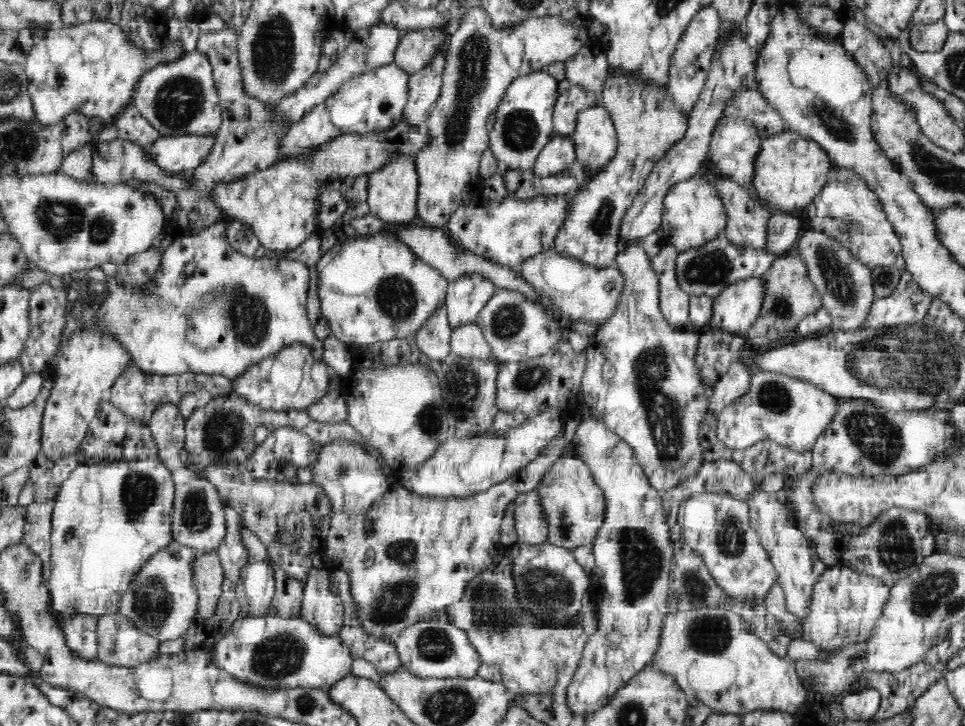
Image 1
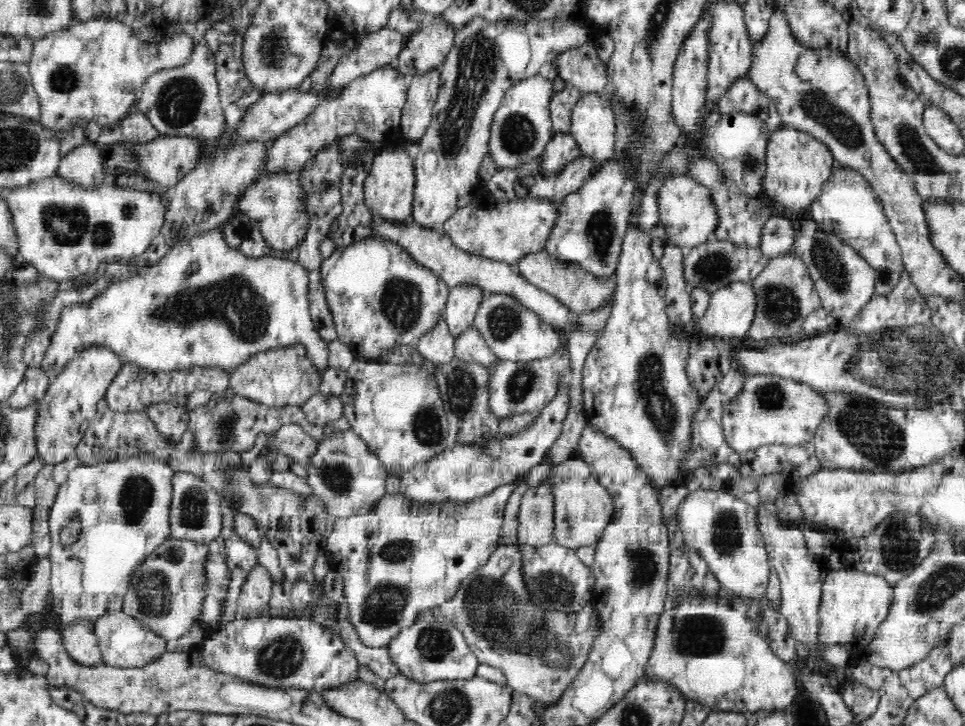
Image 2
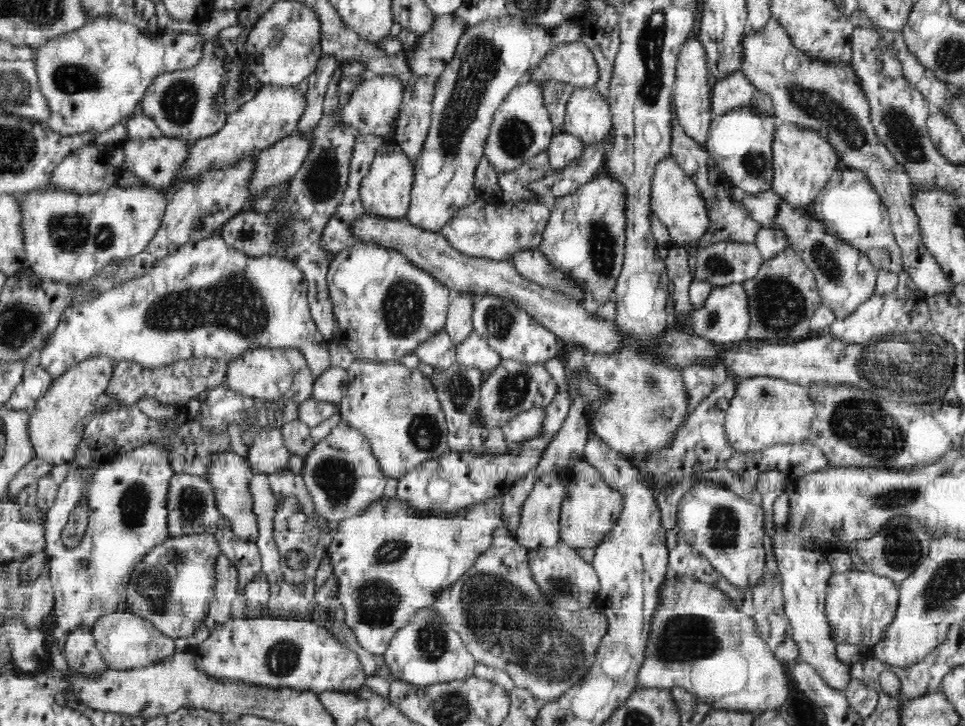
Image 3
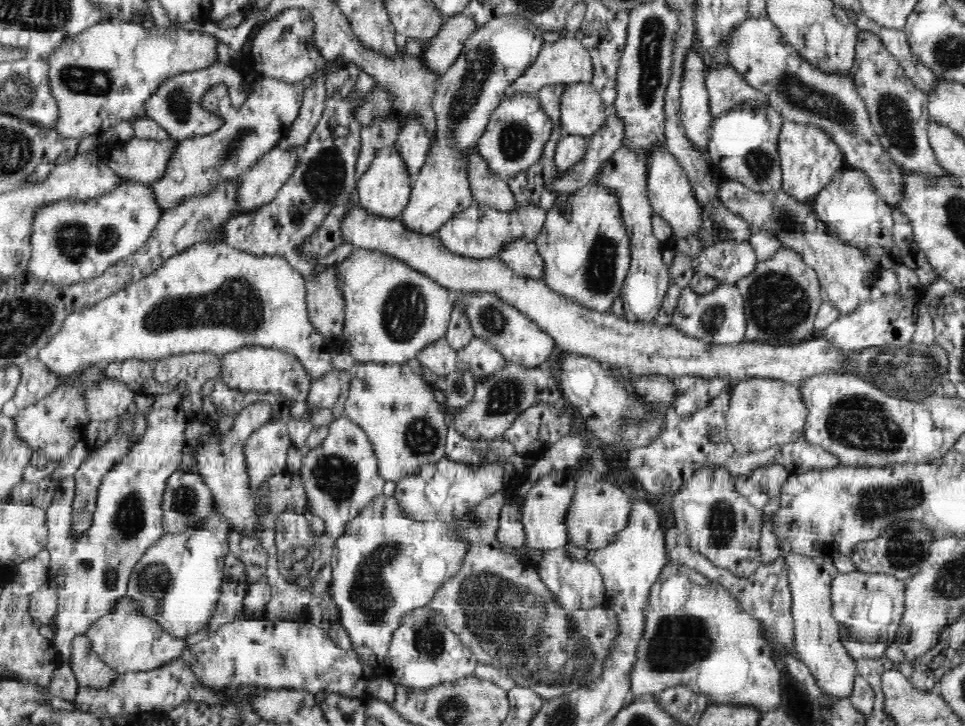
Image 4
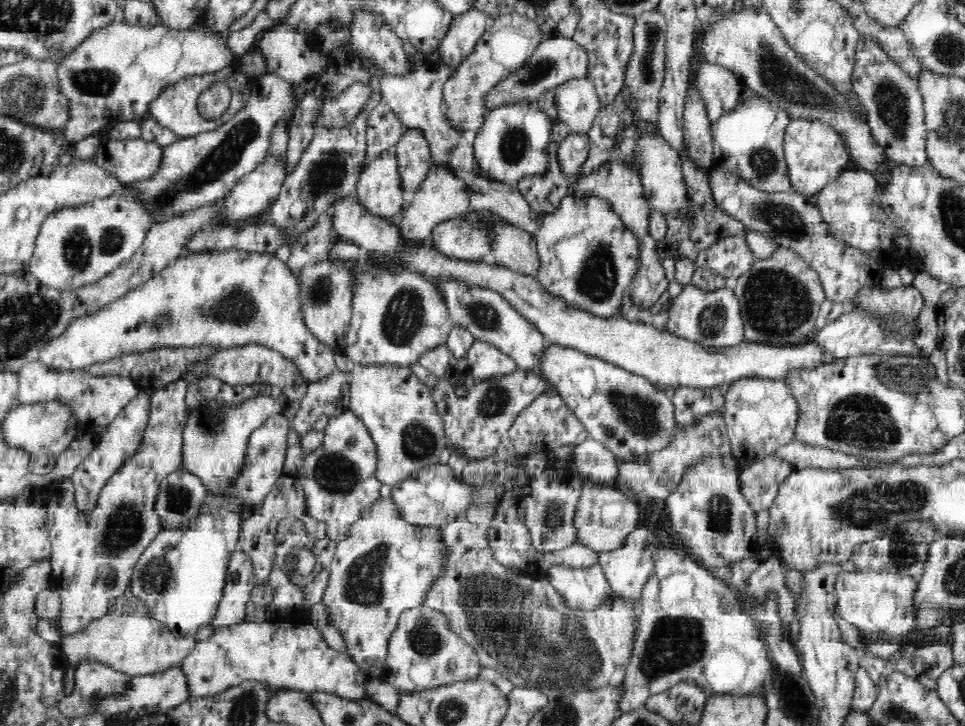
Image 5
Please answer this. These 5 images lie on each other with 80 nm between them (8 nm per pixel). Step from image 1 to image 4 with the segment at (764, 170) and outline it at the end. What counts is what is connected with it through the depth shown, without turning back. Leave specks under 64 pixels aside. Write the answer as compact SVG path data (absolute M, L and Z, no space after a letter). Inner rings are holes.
M784 122L778 138L782 164L782 189L800 202L812 202L815 196L843 168L847 167L843 151L832 135L815 124Z

